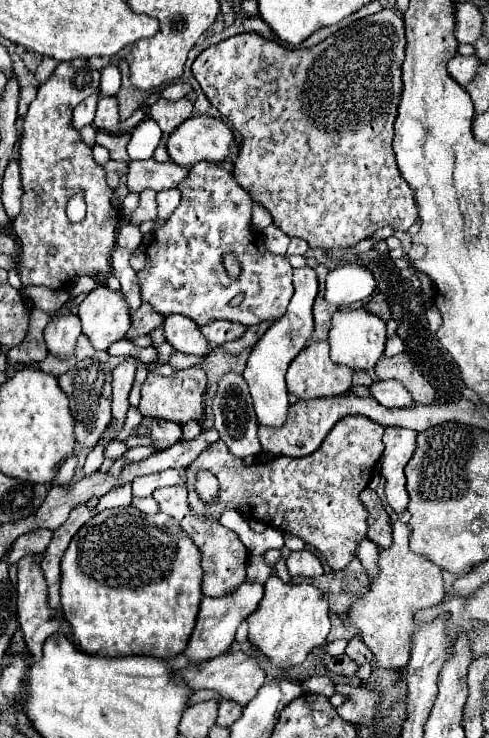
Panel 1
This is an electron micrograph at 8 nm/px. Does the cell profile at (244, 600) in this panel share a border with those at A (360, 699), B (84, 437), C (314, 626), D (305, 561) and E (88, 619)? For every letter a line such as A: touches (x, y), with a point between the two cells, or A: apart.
A: apart
B: apart
C: touches (258, 603)
D: apart
E: touches (194, 625)

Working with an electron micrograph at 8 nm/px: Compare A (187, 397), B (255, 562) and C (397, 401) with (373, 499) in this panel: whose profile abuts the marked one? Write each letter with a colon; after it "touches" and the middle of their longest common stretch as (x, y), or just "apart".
A: apart
B: apart
C: apart

